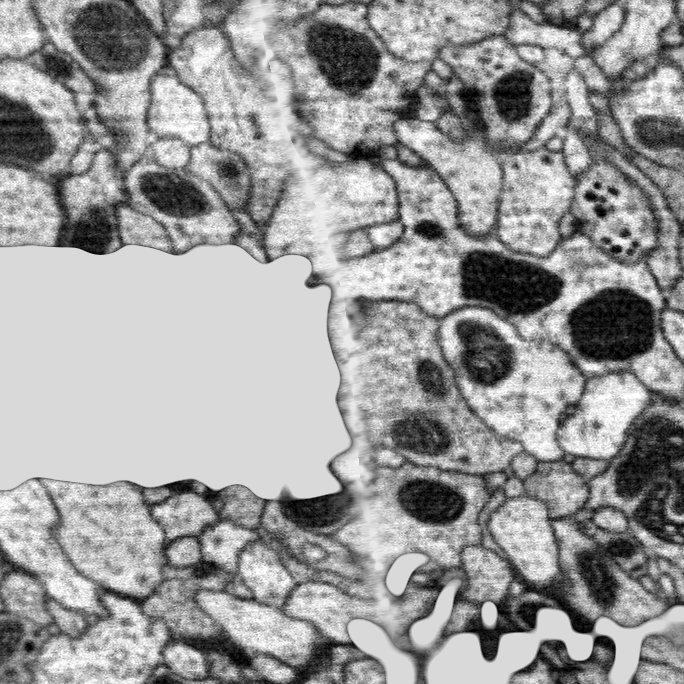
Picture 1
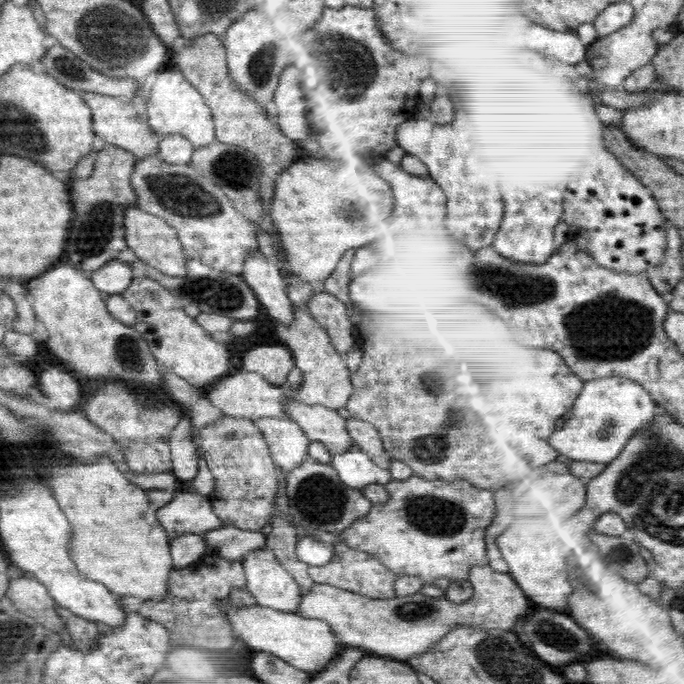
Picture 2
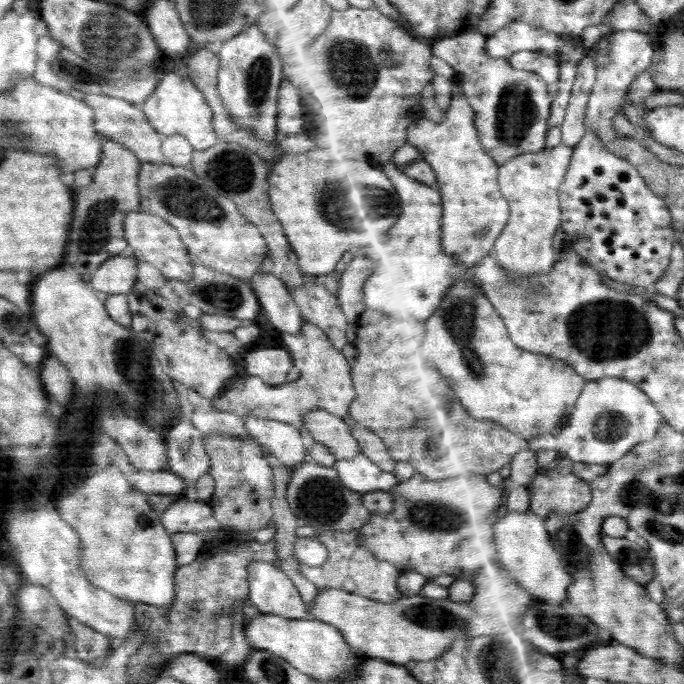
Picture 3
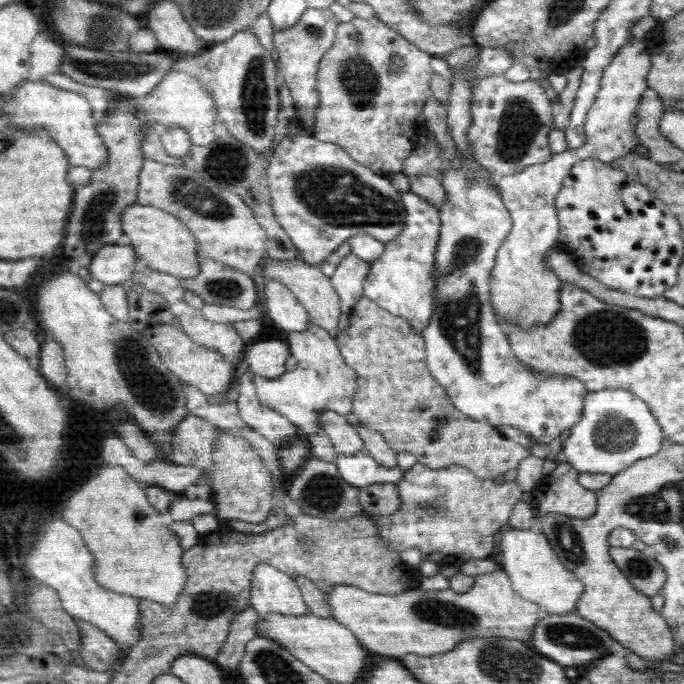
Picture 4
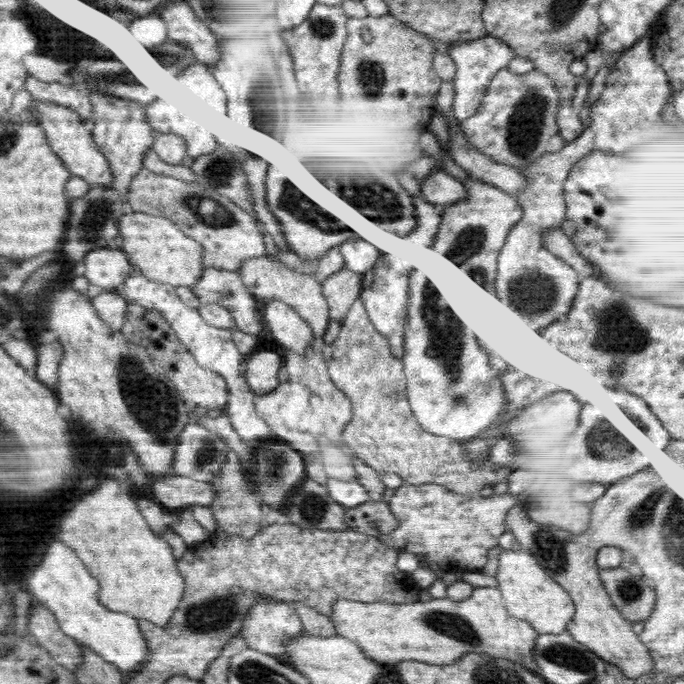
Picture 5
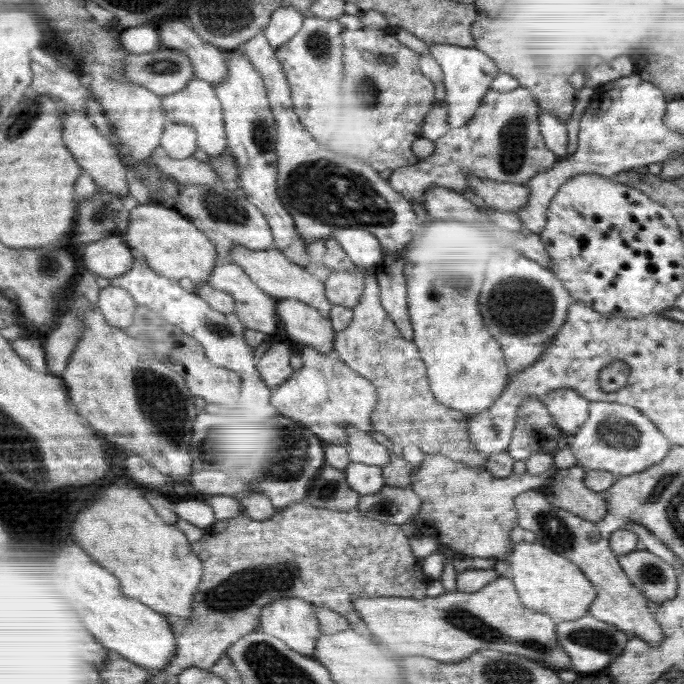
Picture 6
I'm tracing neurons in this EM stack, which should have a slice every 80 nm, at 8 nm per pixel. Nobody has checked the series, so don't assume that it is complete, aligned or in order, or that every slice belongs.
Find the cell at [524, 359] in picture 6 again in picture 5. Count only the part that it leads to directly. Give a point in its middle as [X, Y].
[535, 290]

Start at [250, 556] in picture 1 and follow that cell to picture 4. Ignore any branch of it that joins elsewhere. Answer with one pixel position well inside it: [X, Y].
[273, 592]

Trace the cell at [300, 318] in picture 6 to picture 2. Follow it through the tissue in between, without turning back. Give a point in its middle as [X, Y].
[264, 275]

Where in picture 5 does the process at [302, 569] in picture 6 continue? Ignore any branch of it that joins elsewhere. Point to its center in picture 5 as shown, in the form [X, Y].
[288, 563]

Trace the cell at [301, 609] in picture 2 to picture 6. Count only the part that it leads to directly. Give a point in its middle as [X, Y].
[448, 628]

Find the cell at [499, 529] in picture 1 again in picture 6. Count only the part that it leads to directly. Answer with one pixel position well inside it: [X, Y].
[548, 583]

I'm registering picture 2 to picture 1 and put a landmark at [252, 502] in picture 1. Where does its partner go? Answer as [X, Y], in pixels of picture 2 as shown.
[255, 501]

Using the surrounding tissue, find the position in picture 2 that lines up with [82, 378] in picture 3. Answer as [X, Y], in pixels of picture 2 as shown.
[83, 377]

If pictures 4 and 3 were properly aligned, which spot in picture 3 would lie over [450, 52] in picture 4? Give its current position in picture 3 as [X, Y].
[447, 44]

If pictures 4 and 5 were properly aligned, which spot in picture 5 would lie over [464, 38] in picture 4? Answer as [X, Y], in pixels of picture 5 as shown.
[473, 26]

